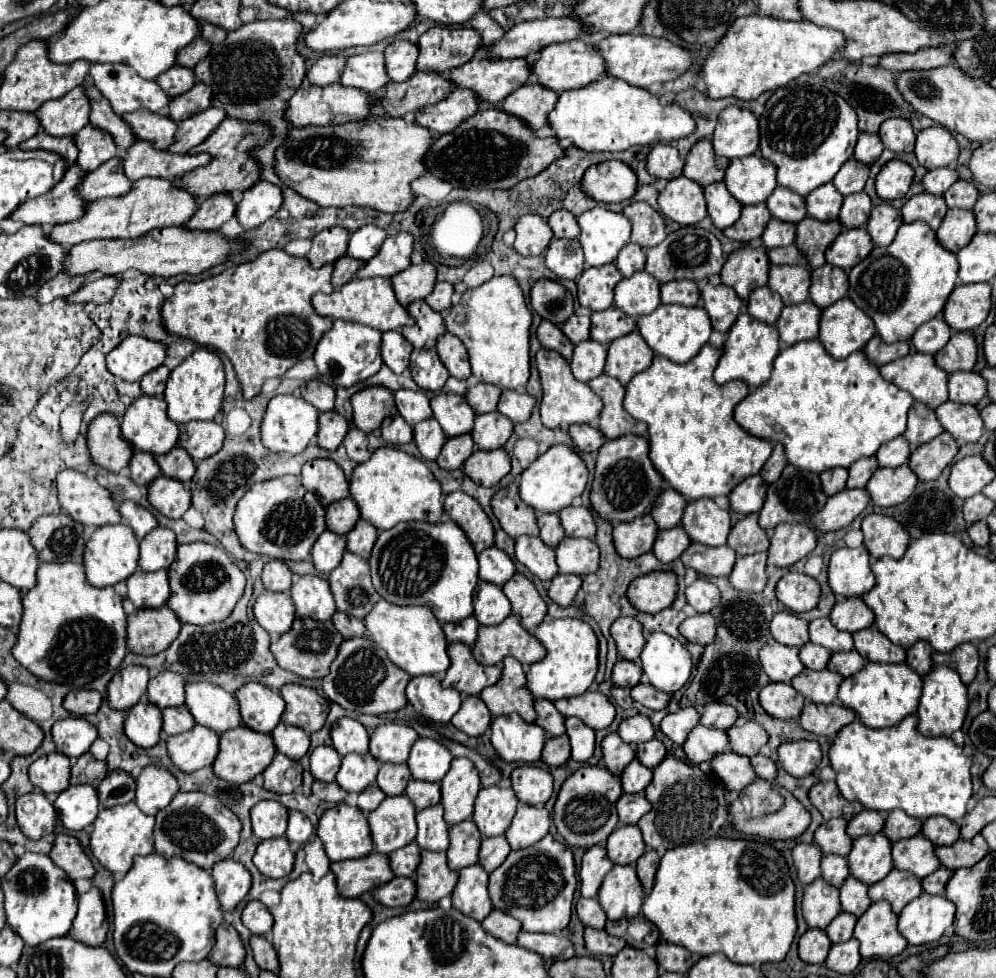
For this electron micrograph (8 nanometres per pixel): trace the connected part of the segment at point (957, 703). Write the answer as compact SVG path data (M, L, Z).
M935 665L931 673L923 679L923 695L919 701L919 731L927 737L939 737L939 735L951 735L953 731L963 727L963 721L967 717L969 709L969 697L967 687L961 683L957 671L945 665Z

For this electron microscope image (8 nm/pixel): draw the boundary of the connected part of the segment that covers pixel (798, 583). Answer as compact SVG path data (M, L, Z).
M789 571L779 579L775 591L777 591L777 599L789 611L803 613L803 611L809 611L809 609L813 609L817 605L821 587L819 587L817 579L813 579L813 577L805 575L805 573Z

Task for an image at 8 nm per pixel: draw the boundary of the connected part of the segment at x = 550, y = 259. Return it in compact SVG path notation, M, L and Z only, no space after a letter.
M553 239L547 247L545 261L559 279L577 279L585 271L581 243L577 239Z

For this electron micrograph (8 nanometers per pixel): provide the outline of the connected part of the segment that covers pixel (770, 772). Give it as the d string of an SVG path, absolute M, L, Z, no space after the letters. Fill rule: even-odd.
M755 755L755 757L751 757L751 763L753 763L753 769L755 769L757 777L767 779L767 781L773 781L777 777L777 765L769 757Z

